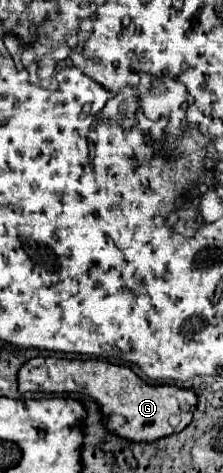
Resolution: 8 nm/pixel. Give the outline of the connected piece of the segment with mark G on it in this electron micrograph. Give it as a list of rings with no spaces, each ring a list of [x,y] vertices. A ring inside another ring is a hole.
[[[32,358],[18,372],[18,390],[26,392],[46,392],[46,394],[70,394],[84,392],[94,398],[104,414],[120,414],[126,418],[120,426],[118,436],[134,442],[154,442],[158,438],[176,434],[192,422],[192,414],[198,404],[194,390],[184,390],[174,384],[150,386],[142,382],[130,368],[102,362],[102,360],[68,360],[68,358]],[[188,402],[192,406],[190,414],[180,412],[180,404]]]

